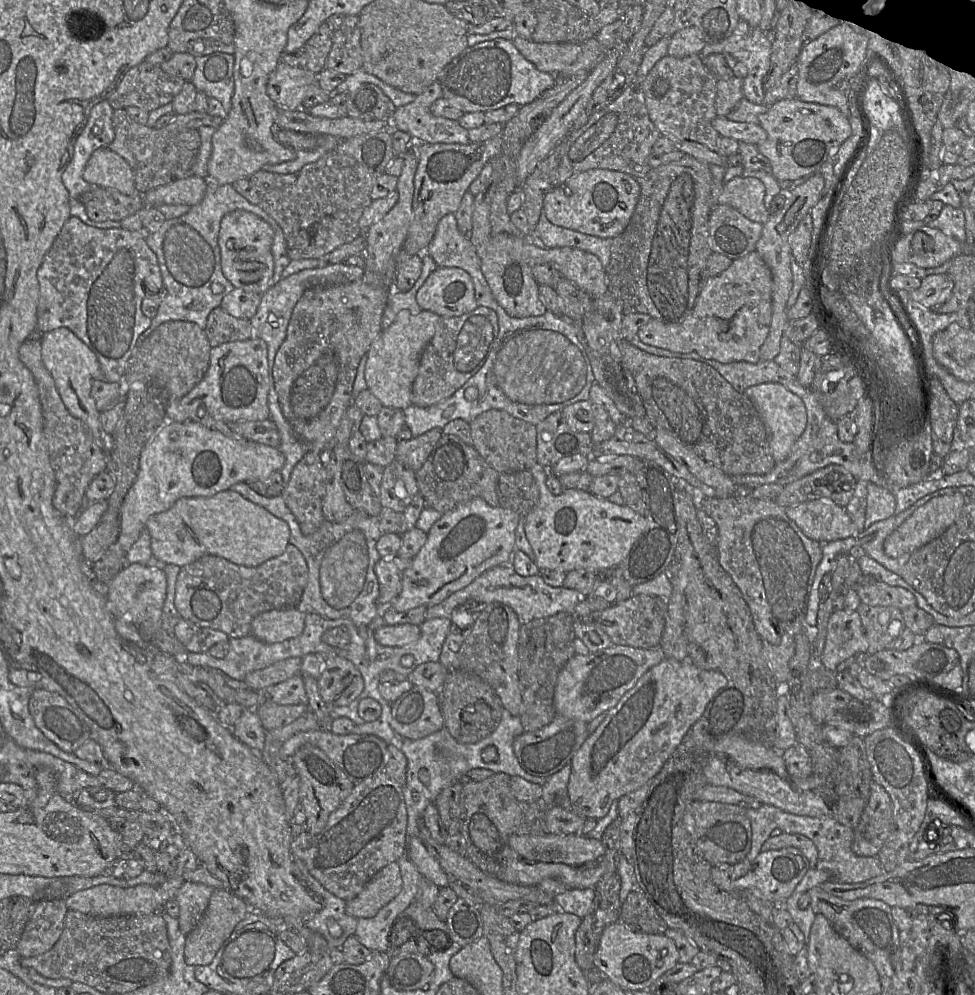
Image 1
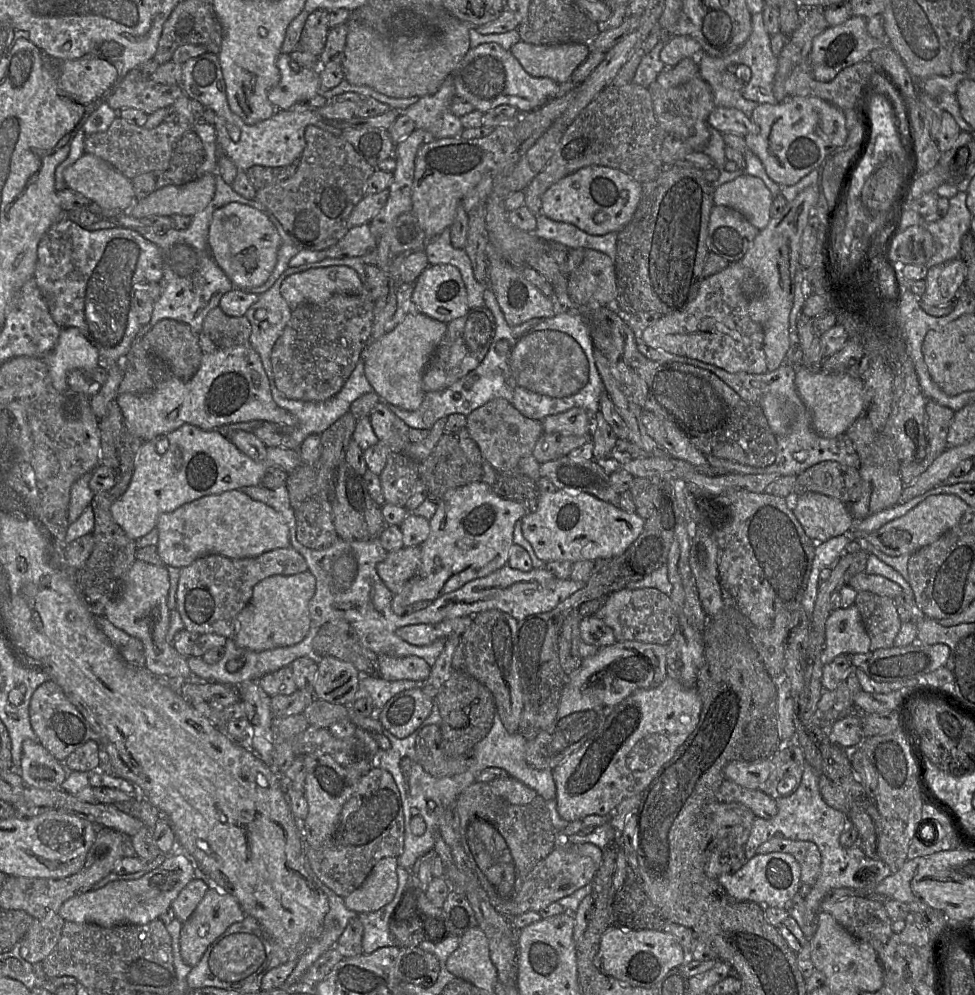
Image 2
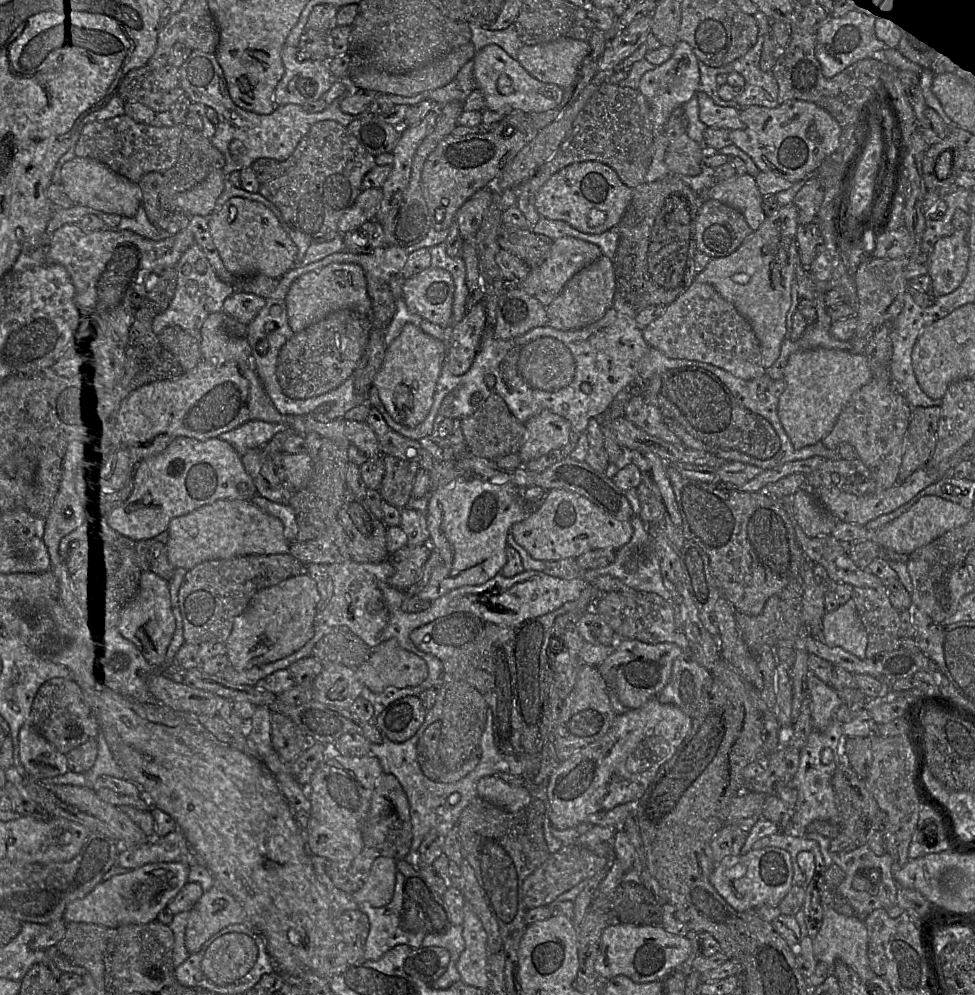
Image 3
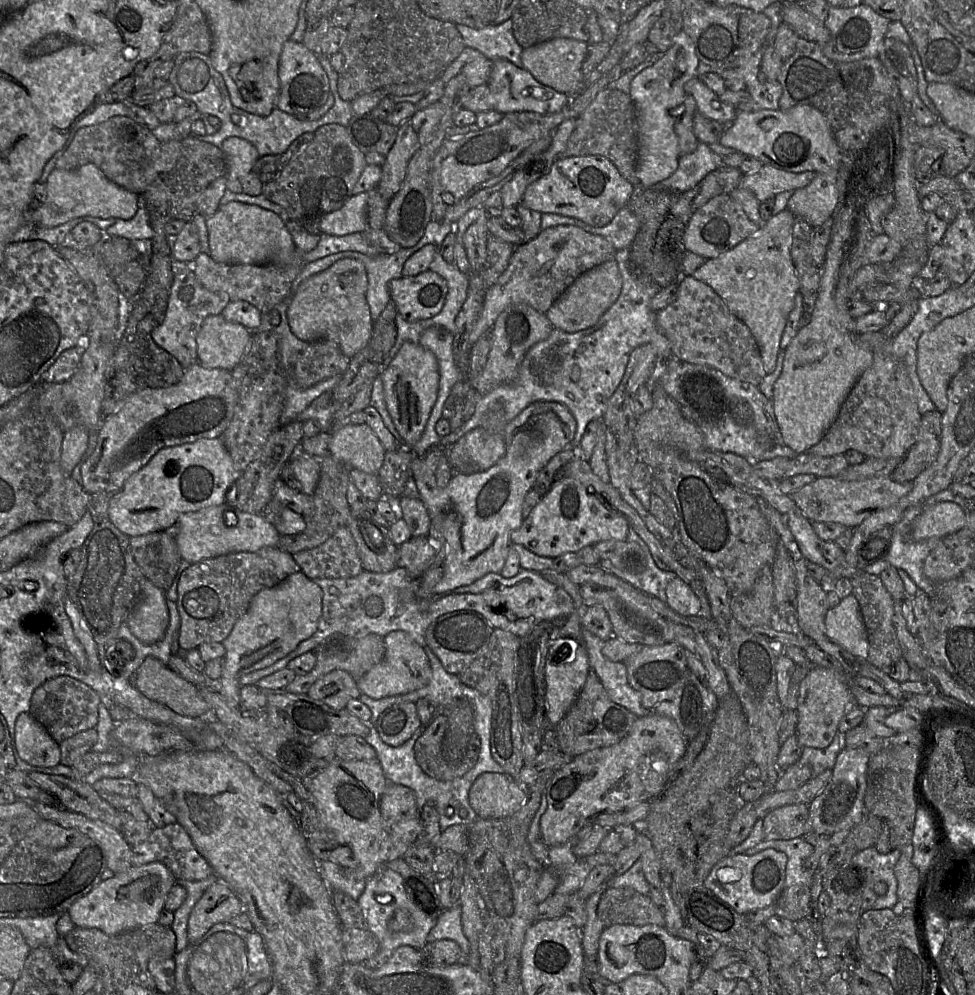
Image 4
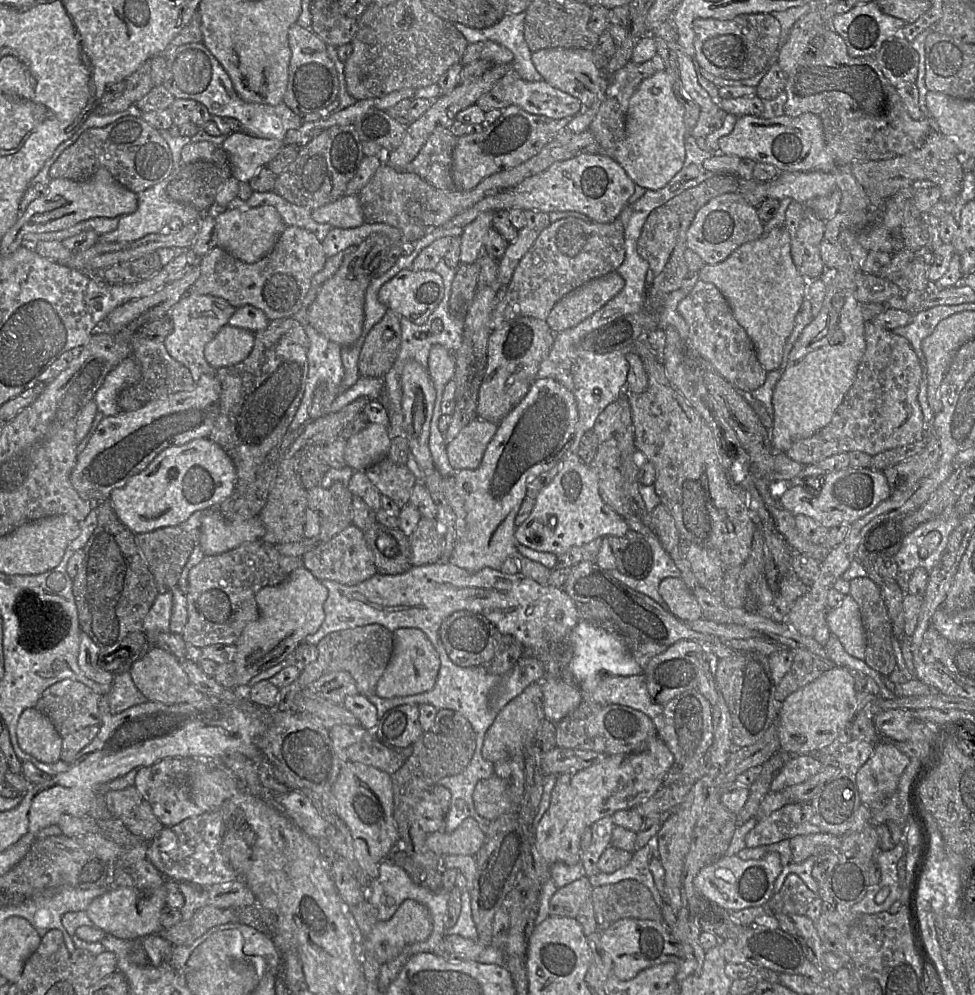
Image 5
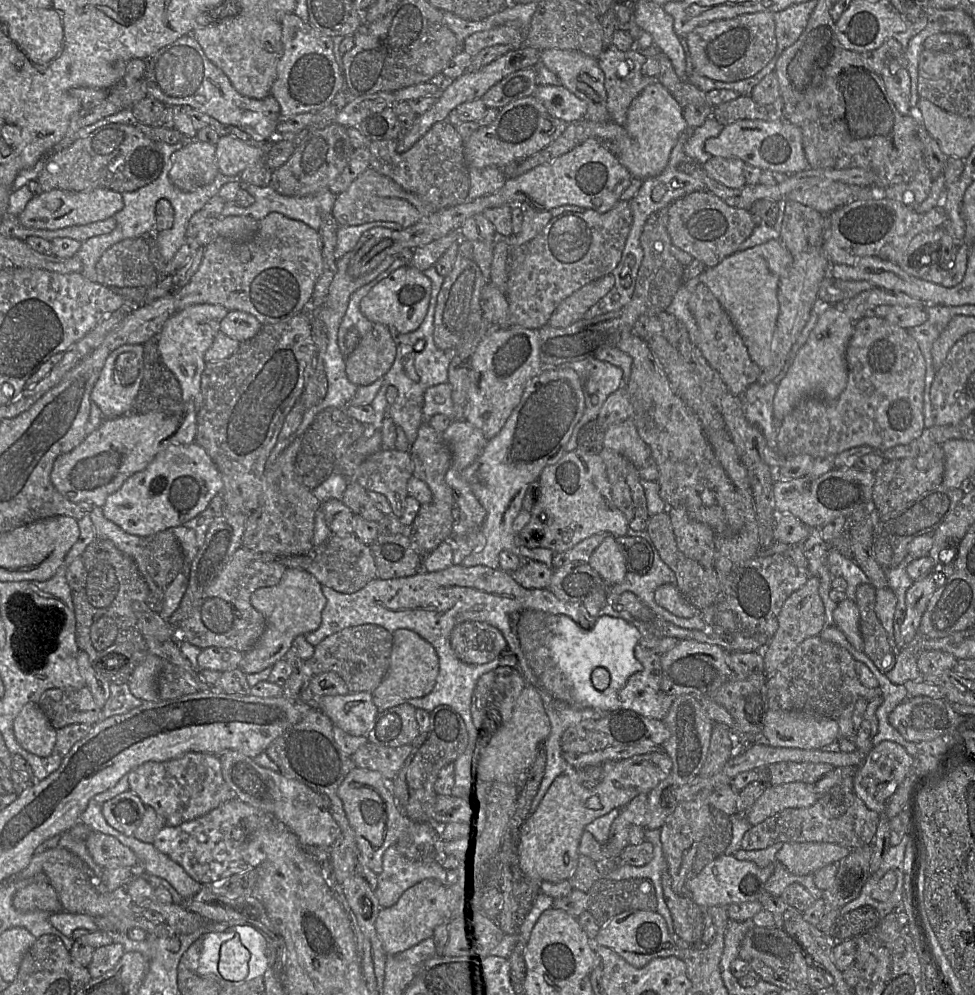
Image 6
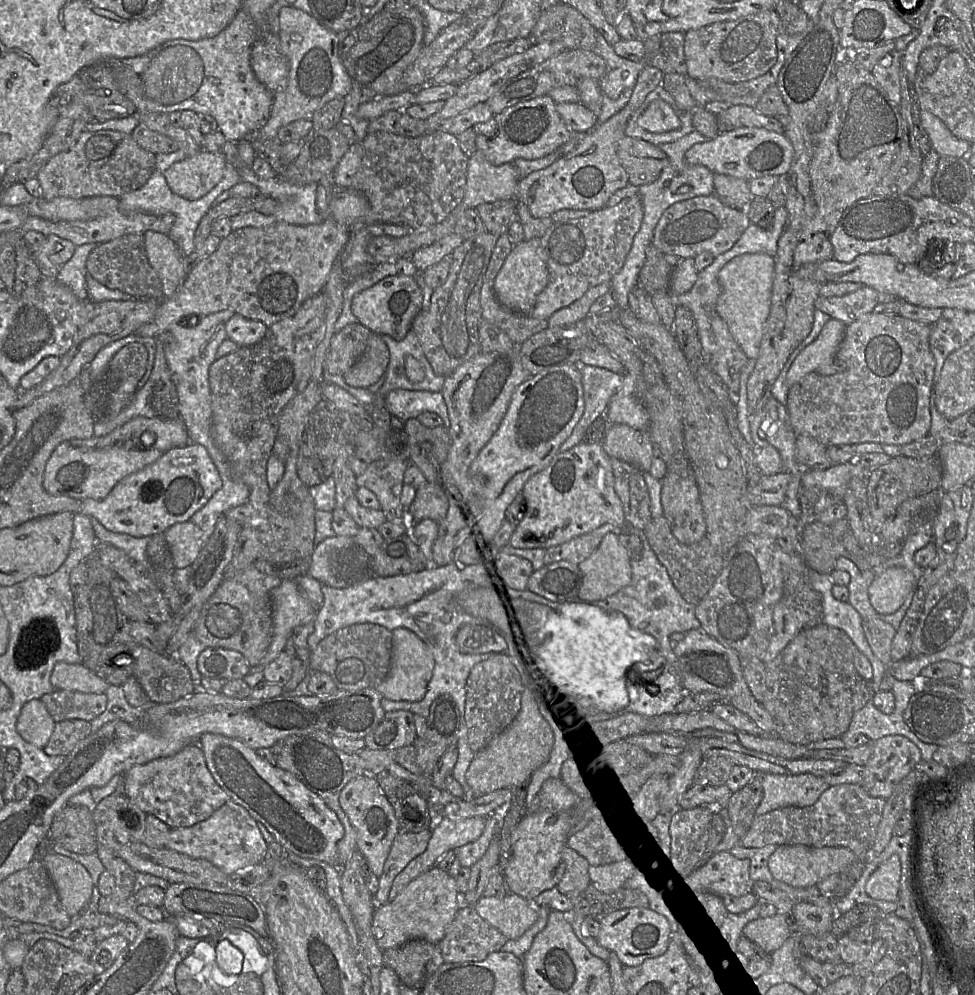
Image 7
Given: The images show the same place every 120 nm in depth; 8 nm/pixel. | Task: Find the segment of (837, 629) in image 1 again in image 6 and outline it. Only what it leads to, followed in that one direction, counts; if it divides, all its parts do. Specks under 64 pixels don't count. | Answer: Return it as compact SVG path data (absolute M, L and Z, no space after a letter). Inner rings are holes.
M846 598L833 611L835 626L842 631L848 642L863 652L864 642L860 630L860 613L855 601Z

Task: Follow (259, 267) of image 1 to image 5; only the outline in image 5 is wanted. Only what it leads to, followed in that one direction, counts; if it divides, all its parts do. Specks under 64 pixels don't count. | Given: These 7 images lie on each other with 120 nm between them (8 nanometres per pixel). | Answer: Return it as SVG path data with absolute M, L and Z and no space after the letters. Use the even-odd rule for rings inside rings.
M270 208L227 209L215 218L217 246L236 259L250 264L266 256L274 247L279 235L286 227L280 215Z

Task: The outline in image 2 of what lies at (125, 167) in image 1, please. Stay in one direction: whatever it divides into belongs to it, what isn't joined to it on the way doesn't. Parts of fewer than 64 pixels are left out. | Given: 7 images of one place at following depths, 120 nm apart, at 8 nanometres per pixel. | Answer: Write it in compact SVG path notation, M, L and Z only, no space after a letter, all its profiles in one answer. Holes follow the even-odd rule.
M84 153L75 163L64 170L63 177L67 188L80 193L105 210L120 210L121 213L128 213L135 202L131 180L93 154Z

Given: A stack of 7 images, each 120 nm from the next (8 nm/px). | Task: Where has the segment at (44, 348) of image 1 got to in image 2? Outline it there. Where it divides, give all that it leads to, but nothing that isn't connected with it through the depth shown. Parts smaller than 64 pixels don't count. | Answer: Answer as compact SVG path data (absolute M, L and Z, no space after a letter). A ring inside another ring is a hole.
M74 327L62 328L55 348L43 359L47 365L53 387L59 392L68 389L67 375L71 370L93 370L98 367L98 354L96 349Z

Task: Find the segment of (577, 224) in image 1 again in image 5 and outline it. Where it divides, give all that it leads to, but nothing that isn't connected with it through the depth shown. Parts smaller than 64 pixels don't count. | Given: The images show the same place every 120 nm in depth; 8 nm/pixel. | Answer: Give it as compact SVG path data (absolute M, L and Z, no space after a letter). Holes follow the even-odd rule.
M583 153L568 160L555 162L541 173L525 179L512 188L501 190L494 196L484 197L471 208L456 215L447 225L442 227L454 227L458 229L460 235L461 230L474 221L480 213L499 210L509 211L512 208L547 214L551 212L576 211L586 215L593 222L610 223L618 218L624 206L627 205L628 199L634 193L635 186L635 183L629 178L625 170L609 155Z

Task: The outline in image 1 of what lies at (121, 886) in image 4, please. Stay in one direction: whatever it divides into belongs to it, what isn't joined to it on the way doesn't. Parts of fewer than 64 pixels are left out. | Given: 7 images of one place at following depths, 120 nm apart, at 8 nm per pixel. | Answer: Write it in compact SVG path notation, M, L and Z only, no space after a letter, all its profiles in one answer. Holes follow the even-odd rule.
M185 847L176 857L175 873L165 875L164 882L158 885L140 884L123 888L108 884L101 884L87 888L68 896L64 901L69 910L79 911L83 914L98 917L116 915L148 915L161 910L168 900L174 899L178 889L185 882L181 876L185 871L193 871L199 865L197 856L191 849Z

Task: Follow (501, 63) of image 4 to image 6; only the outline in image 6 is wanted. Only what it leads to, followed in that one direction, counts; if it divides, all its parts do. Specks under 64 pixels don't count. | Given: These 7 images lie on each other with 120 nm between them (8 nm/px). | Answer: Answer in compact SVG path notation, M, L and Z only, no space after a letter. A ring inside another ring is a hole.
M538 85L532 96L545 106L551 116L568 124L586 116L586 103L562 85Z

